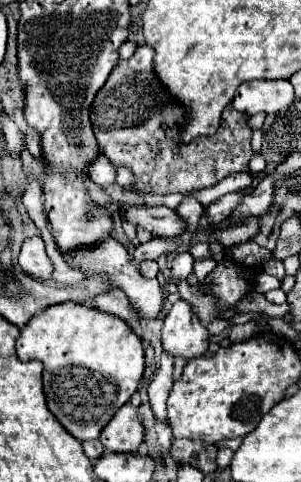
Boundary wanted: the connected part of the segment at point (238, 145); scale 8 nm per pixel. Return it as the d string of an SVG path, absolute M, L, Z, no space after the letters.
M142 45L128 61L120 61L90 107L90 123L98 141L98 151L104 153L116 169L126 167L134 173L130 191L136 195L192 193L212 187L234 173L250 173L254 179L264 179L264 173L252 173L248 167L252 157L252 131L246 125L248 117L232 107L224 111L220 129L212 137L194 139L194 143L188 145L176 145L178 121L184 111L158 83L152 71L152 57L154 49Z

